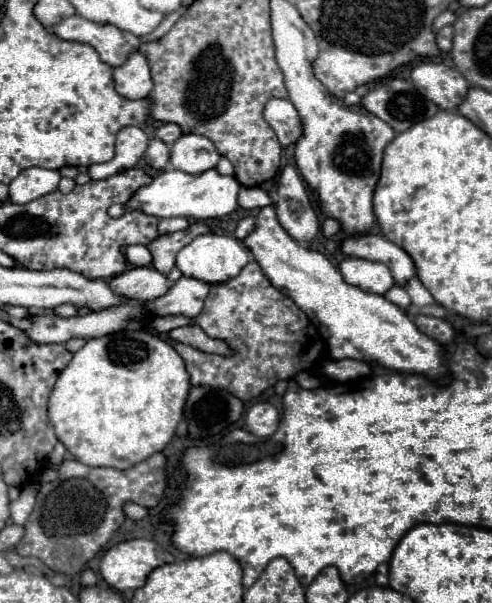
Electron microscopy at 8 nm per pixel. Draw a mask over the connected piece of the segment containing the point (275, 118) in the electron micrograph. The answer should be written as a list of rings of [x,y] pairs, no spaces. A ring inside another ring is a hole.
[[[269,99],[263,111],[265,121],[277,133],[281,145],[291,145],[301,135],[301,121],[295,107],[287,99]]]

